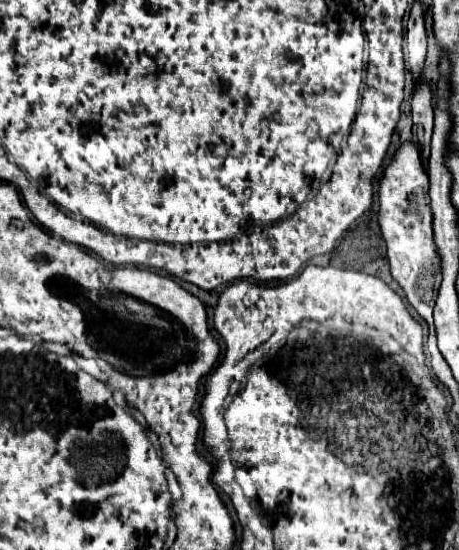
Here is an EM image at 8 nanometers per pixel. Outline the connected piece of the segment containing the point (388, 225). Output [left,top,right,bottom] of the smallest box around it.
[378,142,442,324]

